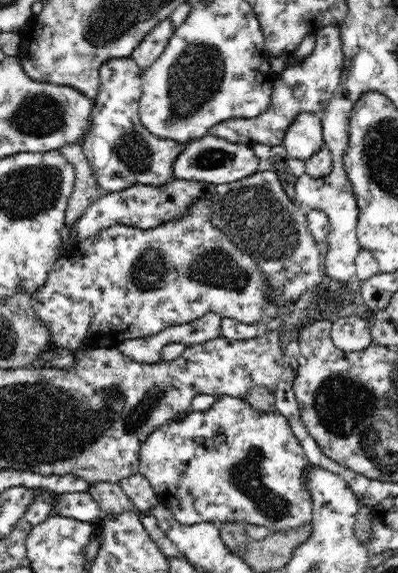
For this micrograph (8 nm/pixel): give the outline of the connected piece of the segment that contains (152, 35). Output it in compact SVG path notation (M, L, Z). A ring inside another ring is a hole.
M169 18L163 19L146 33L145 38L130 54L130 57L135 59L143 70L149 68L161 56L173 33L171 20Z

